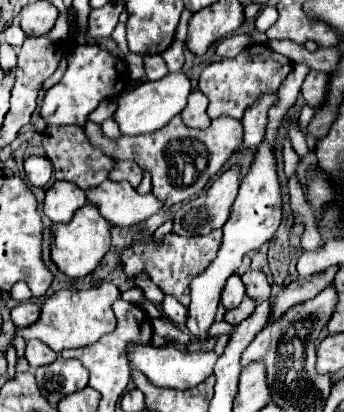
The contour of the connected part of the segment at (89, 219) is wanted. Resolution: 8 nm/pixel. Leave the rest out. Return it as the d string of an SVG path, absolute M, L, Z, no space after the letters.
M87 202L83 208L75 212L71 222L67 224L53 224L53 246L51 246L51 258L53 262L69 276L79 278L87 276L95 270L95 266L101 262L101 258L109 252L111 236L109 236L111 224L101 216L99 208L91 202Z

